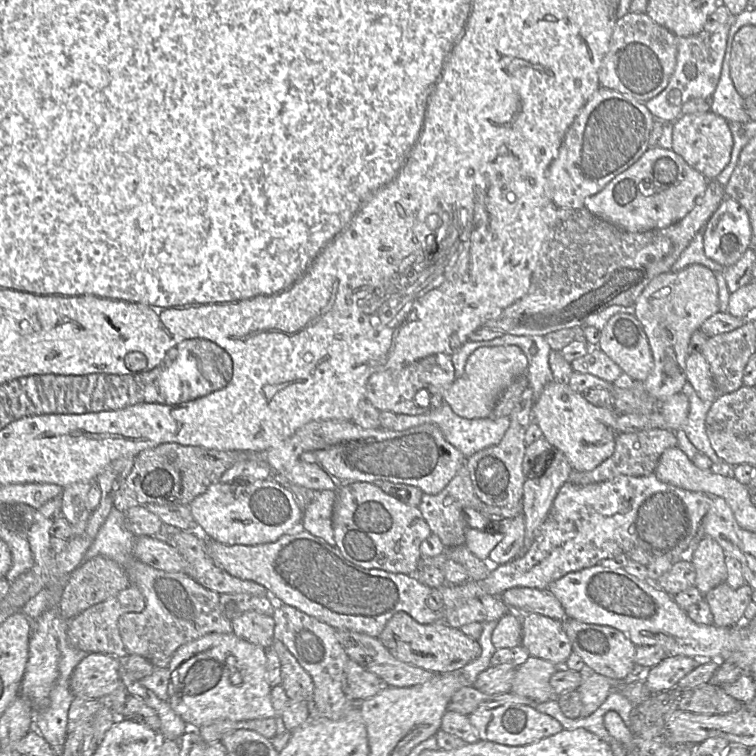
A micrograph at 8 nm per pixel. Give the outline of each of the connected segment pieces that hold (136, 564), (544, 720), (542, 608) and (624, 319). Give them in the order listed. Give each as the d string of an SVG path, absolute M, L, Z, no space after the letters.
M133 558L127 573L130 584L136 585L145 598L145 608L142 612L124 614L118 620L120 637L130 655L145 658L155 668L166 668L174 653L183 645L211 633L233 633L232 621L227 619L220 610L220 594L204 588L186 573L158 570L136 558Z
M504 704L492 709L477 709L468 717L470 723L478 731L479 740L506 746L529 745L564 730L555 718L530 706L520 704Z
M511 588L503 592L500 598L511 612L518 615L537 613L559 621L566 618L561 603L547 589Z
M633 314L612 316L601 331L597 347L636 382L644 382L653 368L648 338Z

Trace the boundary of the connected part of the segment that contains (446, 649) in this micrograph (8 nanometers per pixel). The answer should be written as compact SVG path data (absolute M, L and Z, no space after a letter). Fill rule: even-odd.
M403 611L388 620L378 638L396 659L435 674L460 671L481 655L478 641L466 636L461 629L453 628L445 621L420 624Z

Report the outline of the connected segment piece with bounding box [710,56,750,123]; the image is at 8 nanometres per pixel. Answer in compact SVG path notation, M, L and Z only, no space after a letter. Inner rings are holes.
M725 57L717 87L712 95L711 111L728 122L746 123L750 118L744 110L744 97L736 90L730 77L730 57Z

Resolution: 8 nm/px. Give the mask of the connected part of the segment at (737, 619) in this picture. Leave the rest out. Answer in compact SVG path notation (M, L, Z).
M723 582L704 595L713 614L713 624L719 627L745 622L745 609L752 601L753 588L745 583L733 589Z

